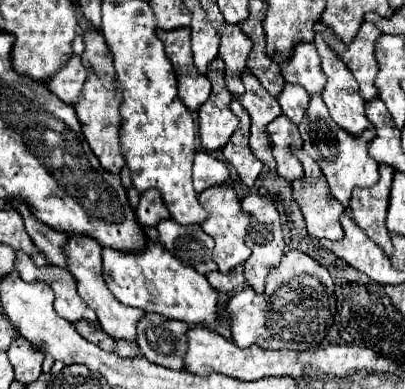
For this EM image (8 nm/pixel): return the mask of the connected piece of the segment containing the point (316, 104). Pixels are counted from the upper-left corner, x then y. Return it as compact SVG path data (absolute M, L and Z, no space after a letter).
M320 95L310 97L308 109L304 113L304 121L298 125L298 129L300 129L300 135L304 139L304 151L320 165L322 173L328 179L332 195L344 205L346 211L350 211L348 199L350 199L352 189L354 187L372 187L378 181L378 165L376 165L376 161L372 161L372 157L368 153L368 143L376 137L376 129L370 127L360 137L348 135L348 131L340 129L332 121L328 107L324 105Z

